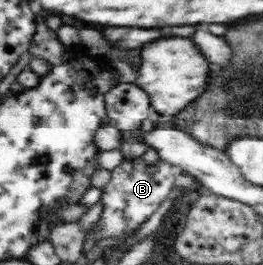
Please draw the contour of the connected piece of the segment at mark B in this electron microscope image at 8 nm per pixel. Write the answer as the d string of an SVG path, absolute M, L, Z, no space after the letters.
M141 157L125 159L118 168L110 171L112 176L109 183L104 185L100 199L103 211L100 215L100 239L120 236L123 231L137 229L163 203L167 197L175 193L175 176L171 172L171 164L157 158L156 163L148 164Z

